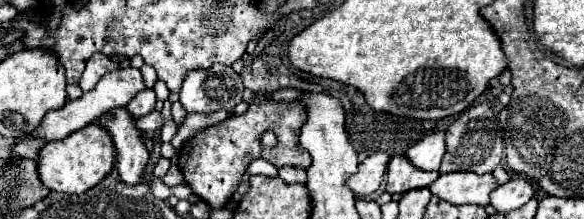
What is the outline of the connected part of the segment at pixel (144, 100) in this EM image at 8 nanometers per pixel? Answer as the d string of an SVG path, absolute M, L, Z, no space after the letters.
M144 89L142 93L138 93L128 105L126 109L130 109L130 115L134 119L140 119L144 115L148 115L150 111L154 111L154 105L156 105L156 95L152 89Z

